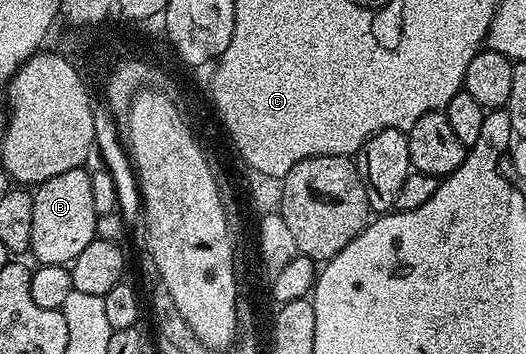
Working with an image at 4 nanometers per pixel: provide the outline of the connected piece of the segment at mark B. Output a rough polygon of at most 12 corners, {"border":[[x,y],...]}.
{"border":[[91,174],[33,193],[39,265],[70,266],[96,240]]}

